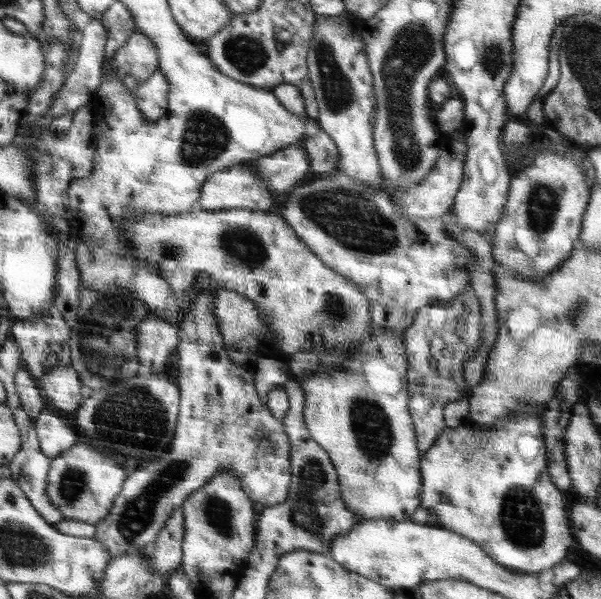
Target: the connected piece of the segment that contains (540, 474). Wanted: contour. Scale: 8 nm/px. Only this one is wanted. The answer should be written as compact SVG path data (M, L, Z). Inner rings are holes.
M543 408L531 414L507 416L495 422L491 428L481 431L468 423L459 427L447 426L435 443L420 455L423 473L423 492L420 506L431 511L440 521L441 528L452 530L471 538L494 559L504 561L513 572L538 574L561 564L567 549L573 543L572 521L563 491L553 484L548 469L548 446L545 445Z

